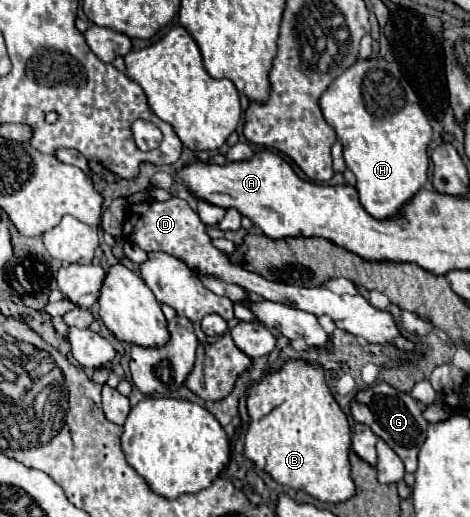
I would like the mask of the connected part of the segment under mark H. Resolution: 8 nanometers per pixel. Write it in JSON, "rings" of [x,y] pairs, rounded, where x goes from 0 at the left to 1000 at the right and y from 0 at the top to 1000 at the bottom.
{"rings":[[[809,108],[762,116],[702,162],[681,205],[732,282],[732,309],[757,340],[766,395],[800,426],[847,418],[911,348],[915,309],[906,290],[919,271],[919,244],[847,124]]]}

